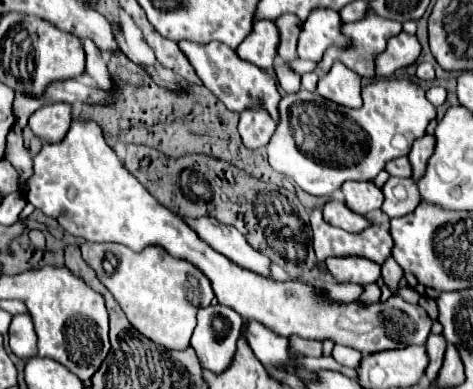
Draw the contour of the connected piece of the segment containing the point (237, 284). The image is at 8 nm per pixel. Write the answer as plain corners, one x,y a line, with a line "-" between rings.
74,117
72,127
62,143
48,143
42,147
42,151
34,157
34,175
28,181
26,201
30,201
44,215
56,219
60,227
74,237
82,237
92,243
122,243
132,251
142,251
146,247
162,247
172,257
188,261
196,269
200,269
210,279
210,285
220,305
234,309
242,319
252,319
266,325
268,329
276,331
282,337
300,335
304,339
320,339
320,341
334,339
340,345
354,347
362,355
370,355
384,349
404,349
412,345
424,345
430,335
432,319
428,317
428,313
420,305
410,305
398,295
390,297
386,303
374,303
366,309
358,307
356,301
350,305
338,305
338,303
328,303
316,291
312,291
312,287
304,283
298,281
280,283
232,263
228,257
208,247
208,243
204,243
198,237
198,233
192,227
188,227
188,223
180,215
168,211
152,195
148,195
144,187
140,187
136,177
132,177
124,169
116,153
106,145
102,137
102,129
94,121
80,121
78,117

